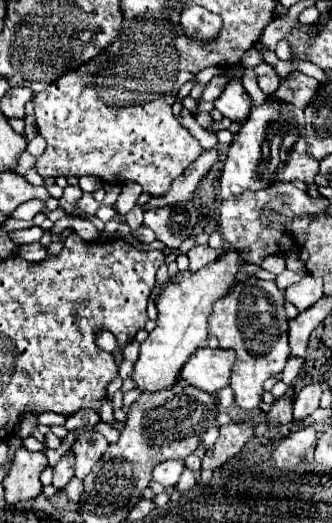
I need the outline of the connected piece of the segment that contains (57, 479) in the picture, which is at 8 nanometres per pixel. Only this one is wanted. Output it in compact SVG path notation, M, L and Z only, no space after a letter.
M64 454L62 460L54 466L54 480L52 486L58 490L64 490L66 484L74 478L74 456L72 454Z

